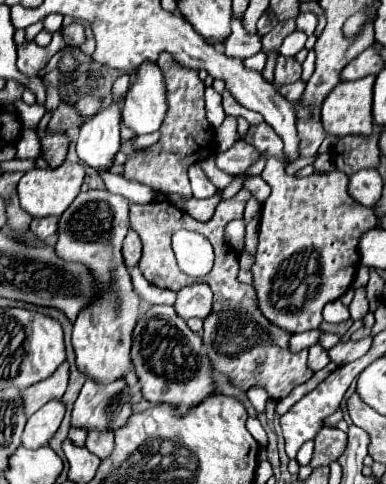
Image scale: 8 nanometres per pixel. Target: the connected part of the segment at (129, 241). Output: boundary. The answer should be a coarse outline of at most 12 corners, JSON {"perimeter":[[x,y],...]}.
{"perimeter":[[129,230],[123,240],[123,260],[133,268],[141,258],[139,236]]}

